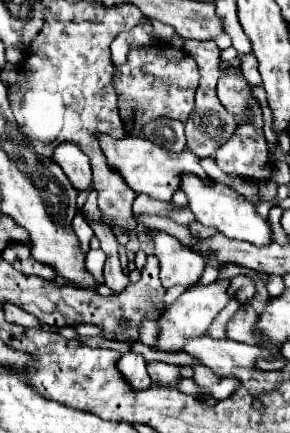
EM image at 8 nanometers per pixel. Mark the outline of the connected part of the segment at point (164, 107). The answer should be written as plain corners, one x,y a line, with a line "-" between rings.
157,43
149,47
149,51
129,51
125,67
115,71
113,85
119,97
119,113
125,131
129,135
143,137
141,127
157,117
187,121
193,111
193,99
199,85
199,67
185,51

